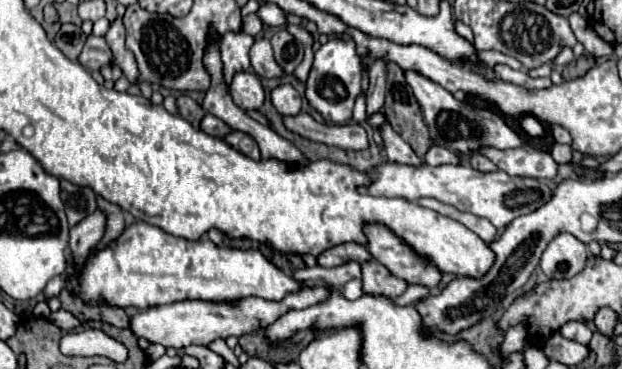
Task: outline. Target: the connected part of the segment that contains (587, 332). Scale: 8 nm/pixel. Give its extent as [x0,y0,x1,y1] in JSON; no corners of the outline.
[559,321,593,345]

